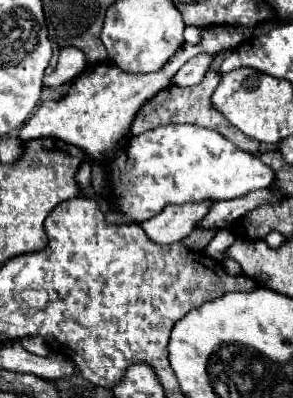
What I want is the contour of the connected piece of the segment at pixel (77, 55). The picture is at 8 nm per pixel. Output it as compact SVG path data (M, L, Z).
M74 46L62 48L56 70L44 78L46 88L54 88L54 86L60 86L60 84L76 78L80 72L86 70L86 66L88 66L88 60L80 48L74 48Z

